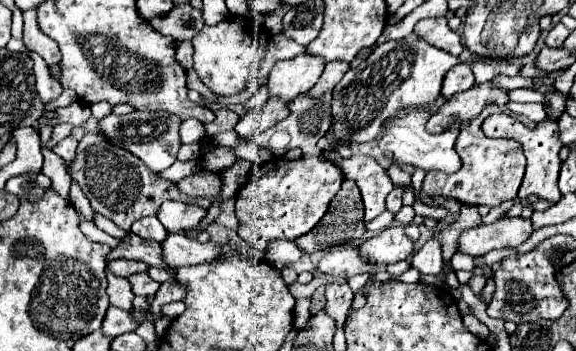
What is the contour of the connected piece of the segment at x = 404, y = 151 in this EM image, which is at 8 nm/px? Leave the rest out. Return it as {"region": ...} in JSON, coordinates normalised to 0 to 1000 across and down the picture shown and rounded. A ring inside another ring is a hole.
{"region":[[[715,316],[708,328],[688,333],[670,356],[670,373],[663,379],[656,413],[663,430],[677,430],[684,442],[684,459],[691,470],[715,470],[726,481],[743,487],[767,487],[767,493],[788,493],[802,481],[802,453],[795,453],[795,436],[788,425],[792,390],[795,390],[795,356],[785,356],[767,385],[750,385],[740,373],[736,350],[743,345],[750,322],[747,316]]]}

